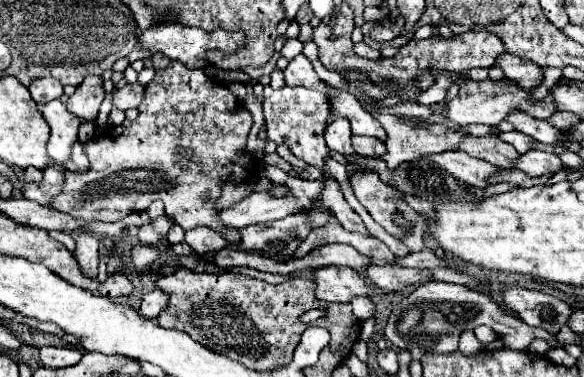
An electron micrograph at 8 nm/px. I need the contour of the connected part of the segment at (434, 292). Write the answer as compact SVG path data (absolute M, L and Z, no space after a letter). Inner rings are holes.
M430 281L426 285L420 285L410 293L408 299L402 299L392 315L388 317L388 325L384 329L386 339L398 347L412 353L412 359L422 361L426 353L454 353L458 351L458 339L462 331L476 329L478 325L492 327L500 339L504 341L506 349L512 351L528 351L530 343L534 339L546 341L550 347L564 347L566 343L560 343L556 339L556 333L548 333L542 327L528 327L522 319L516 319L502 307L498 307L490 297L484 293L476 293L464 285L454 283L442 283L442 281ZM416 309L416 317L414 317Z

